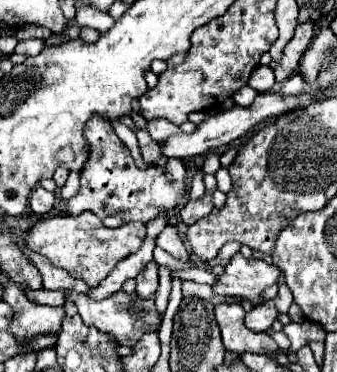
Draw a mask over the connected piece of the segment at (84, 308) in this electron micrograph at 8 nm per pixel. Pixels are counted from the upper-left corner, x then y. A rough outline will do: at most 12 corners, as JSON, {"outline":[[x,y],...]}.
{"outline":[[68,291],[86,325],[134,347],[158,333],[154,295],[116,291],[94,301]]}

